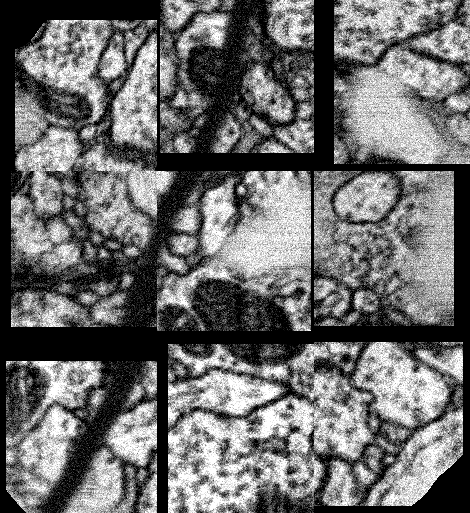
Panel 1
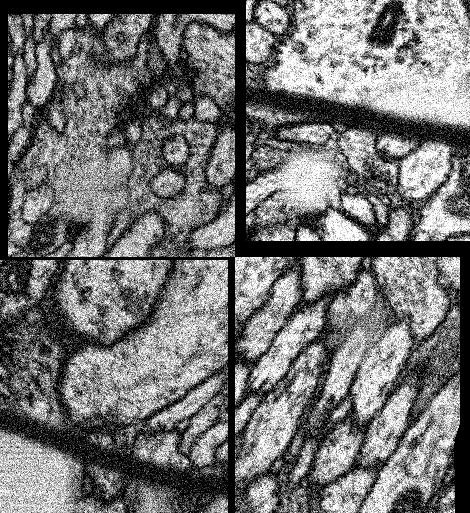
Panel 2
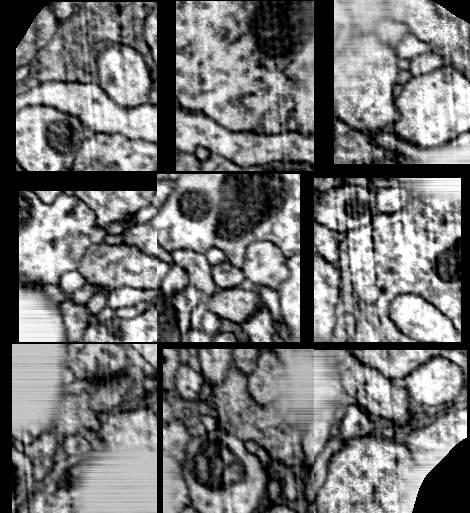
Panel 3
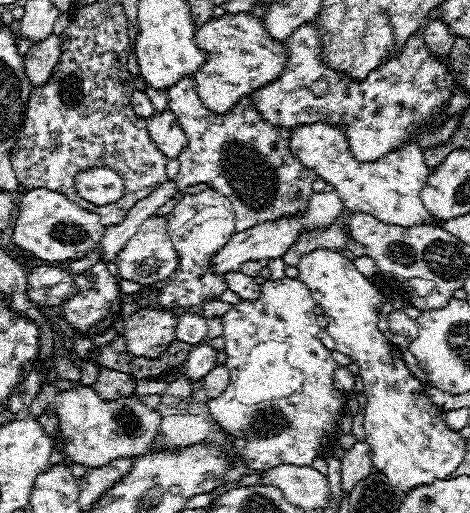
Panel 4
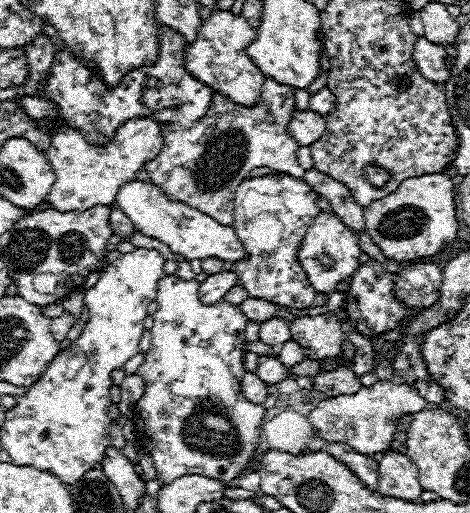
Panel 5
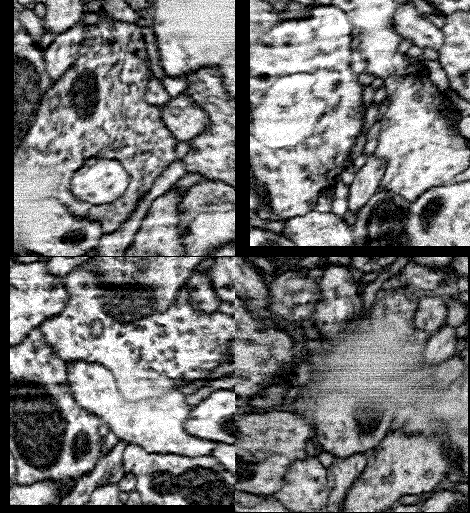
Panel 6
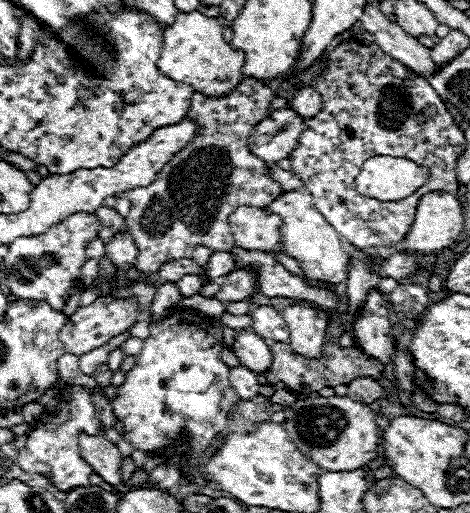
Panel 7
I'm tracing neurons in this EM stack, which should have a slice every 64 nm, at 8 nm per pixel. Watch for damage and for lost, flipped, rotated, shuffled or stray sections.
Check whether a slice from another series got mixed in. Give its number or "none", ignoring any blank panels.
2

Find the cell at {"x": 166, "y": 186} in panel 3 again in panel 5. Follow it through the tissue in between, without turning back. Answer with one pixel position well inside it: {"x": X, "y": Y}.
{"x": 62, "y": 427}

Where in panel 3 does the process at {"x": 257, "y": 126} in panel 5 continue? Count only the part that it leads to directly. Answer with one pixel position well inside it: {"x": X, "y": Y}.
{"x": 229, "y": 208}

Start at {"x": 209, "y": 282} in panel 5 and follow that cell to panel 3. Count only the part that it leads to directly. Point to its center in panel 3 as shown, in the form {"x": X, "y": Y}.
{"x": 238, "y": 306}

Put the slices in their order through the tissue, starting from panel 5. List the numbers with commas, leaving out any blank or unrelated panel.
5, 4, 6, 1, 7, 3

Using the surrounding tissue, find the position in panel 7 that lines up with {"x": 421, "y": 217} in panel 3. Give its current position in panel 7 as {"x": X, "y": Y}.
{"x": 337, "y": 95}

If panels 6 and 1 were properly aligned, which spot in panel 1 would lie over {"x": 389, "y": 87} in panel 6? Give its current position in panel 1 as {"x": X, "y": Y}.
{"x": 99, "y": 255}

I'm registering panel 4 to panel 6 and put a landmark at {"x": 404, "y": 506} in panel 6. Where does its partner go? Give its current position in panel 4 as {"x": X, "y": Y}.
{"x": 190, "y": 509}

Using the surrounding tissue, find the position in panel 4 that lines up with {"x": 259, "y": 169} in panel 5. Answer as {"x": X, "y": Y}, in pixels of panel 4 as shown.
{"x": 211, "y": 181}

